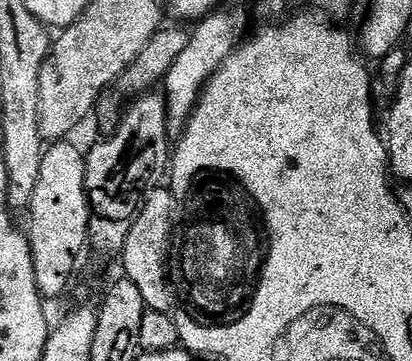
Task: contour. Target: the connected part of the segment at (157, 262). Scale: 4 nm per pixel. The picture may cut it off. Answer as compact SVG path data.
M153 189L145 197L140 213L130 228L130 236L126 236L122 251L122 259L124 258L122 274L138 287L138 292L142 292L142 300L147 309L167 314L173 309L171 306L175 307L178 302L170 285L165 264L170 253L170 243L174 238L174 211L177 209L178 199L171 189L159 189Z

